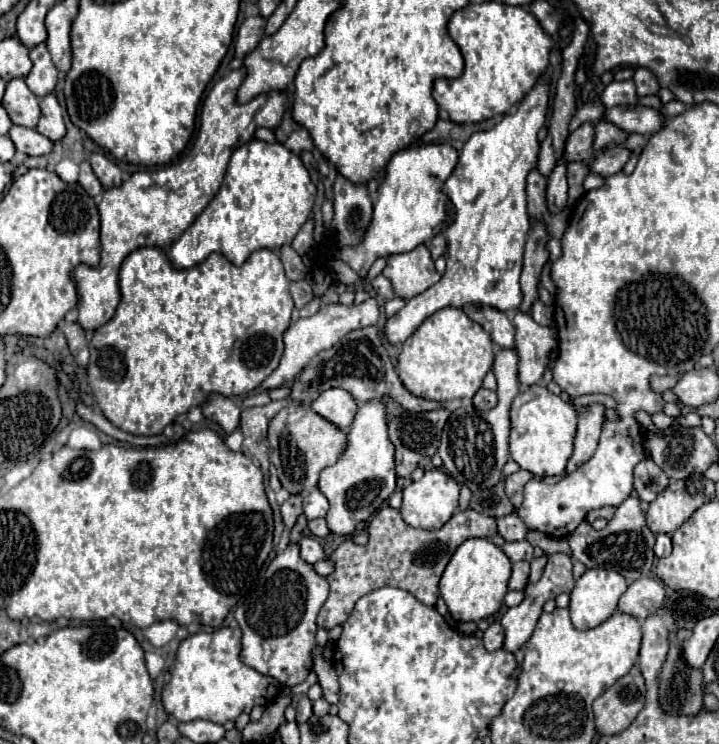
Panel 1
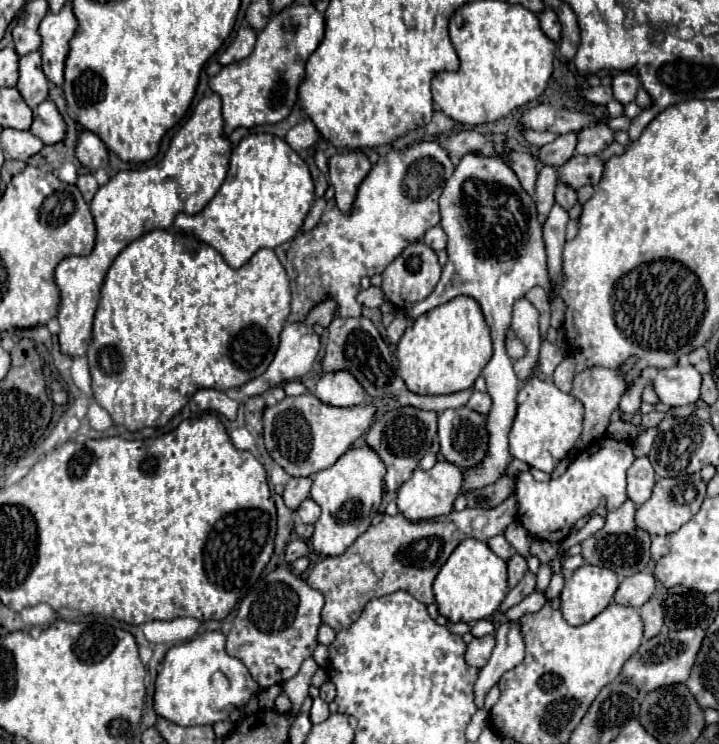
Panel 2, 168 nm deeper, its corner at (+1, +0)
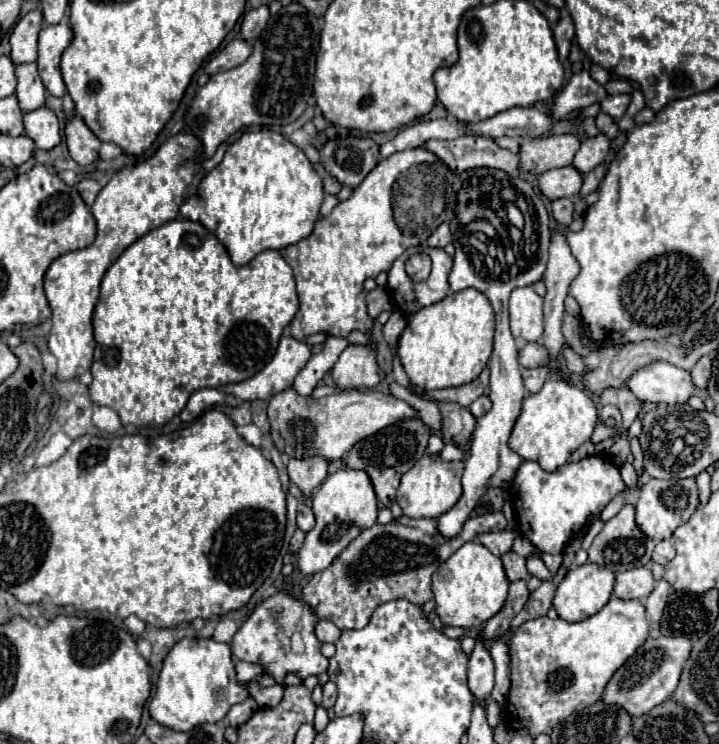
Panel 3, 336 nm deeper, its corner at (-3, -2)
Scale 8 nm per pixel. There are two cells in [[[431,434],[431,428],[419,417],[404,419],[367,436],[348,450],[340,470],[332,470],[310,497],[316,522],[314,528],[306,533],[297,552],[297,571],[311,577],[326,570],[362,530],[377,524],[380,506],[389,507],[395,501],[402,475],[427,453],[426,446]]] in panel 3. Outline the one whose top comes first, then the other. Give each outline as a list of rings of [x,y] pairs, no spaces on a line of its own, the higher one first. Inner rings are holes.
[[[417,418],[404,419],[388,426],[376,434],[367,436],[364,440],[352,446],[342,459],[342,466],[352,470],[362,470],[368,474],[380,506],[389,507],[395,501],[400,479],[420,458],[427,453],[427,444],[432,434],[422,420]]]
[[[342,465],[339,467],[338,472],[334,470],[330,472],[309,500],[316,522],[314,528],[306,533],[296,557],[297,571],[308,577],[326,570],[362,530],[367,530],[377,524],[376,517],[380,504],[368,474]]]

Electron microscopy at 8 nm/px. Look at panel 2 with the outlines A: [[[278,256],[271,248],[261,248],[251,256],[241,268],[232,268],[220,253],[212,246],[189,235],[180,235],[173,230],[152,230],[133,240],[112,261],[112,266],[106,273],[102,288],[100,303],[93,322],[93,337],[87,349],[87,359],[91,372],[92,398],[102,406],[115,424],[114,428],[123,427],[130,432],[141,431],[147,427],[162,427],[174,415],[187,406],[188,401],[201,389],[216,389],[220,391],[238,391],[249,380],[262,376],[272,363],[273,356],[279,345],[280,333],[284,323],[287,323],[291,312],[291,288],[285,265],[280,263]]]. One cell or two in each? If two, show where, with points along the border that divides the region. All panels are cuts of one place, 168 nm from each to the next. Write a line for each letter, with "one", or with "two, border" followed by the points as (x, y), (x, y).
A: one

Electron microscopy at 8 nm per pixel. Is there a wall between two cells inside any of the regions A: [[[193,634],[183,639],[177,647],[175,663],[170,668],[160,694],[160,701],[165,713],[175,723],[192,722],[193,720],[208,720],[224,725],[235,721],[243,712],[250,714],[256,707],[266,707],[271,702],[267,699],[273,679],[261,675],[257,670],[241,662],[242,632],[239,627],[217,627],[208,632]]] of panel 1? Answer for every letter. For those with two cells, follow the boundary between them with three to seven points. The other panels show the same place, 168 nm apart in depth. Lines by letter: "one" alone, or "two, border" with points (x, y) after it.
A: one

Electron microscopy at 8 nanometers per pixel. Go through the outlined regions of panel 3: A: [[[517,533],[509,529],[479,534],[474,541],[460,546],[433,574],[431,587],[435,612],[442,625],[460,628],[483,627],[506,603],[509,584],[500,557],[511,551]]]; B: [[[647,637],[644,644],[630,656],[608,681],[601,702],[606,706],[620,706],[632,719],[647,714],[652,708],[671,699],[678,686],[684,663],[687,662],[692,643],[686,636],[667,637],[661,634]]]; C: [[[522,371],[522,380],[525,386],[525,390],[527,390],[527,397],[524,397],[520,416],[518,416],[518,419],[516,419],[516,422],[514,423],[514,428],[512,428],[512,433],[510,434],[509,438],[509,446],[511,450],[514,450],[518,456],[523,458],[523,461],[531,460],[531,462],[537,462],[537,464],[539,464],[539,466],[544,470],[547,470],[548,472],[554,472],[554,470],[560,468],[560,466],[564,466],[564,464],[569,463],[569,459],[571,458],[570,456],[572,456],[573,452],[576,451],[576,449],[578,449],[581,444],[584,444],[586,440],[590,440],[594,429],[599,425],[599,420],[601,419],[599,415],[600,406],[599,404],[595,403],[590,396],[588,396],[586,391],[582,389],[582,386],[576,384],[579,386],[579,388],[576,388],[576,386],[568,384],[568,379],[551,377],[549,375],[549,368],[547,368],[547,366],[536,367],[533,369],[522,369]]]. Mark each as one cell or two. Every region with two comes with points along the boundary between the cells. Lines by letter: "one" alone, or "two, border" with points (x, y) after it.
A: two, border (474, 539), (487, 548), (499, 557)
B: one
C: two, border (550, 377), (535, 393), (527, 395)

